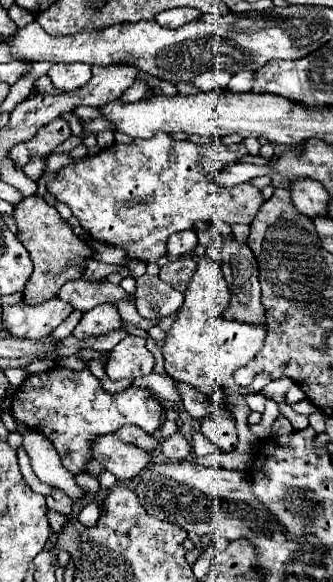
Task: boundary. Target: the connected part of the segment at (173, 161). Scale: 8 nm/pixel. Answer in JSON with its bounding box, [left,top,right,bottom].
[46,133,264,263]

